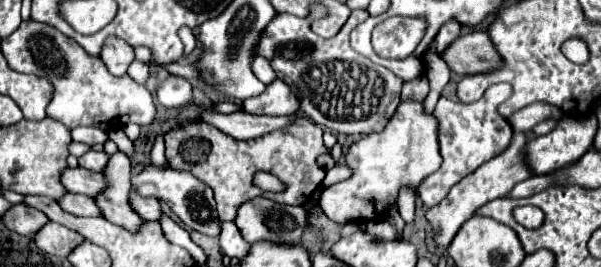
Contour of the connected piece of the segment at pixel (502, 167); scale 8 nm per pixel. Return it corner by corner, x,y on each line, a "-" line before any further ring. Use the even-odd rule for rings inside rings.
513,133
513,141
509,145
507,151
503,151
503,155
487,161
485,165
481,165
475,173
463,177
457,185
451,187
451,191
447,193
447,197
427,209
427,221
429,225
433,227
433,241
437,245
439,251
447,249
449,243
451,243
451,237
459,231
459,227
485,203
493,201
493,199
501,199
501,197
507,197
509,191
519,183
519,181
525,181
527,177
531,177
531,171
525,167
523,163
523,153
519,153
525,145
525,135
523,133

